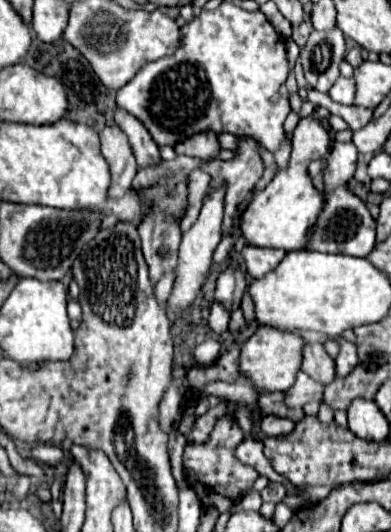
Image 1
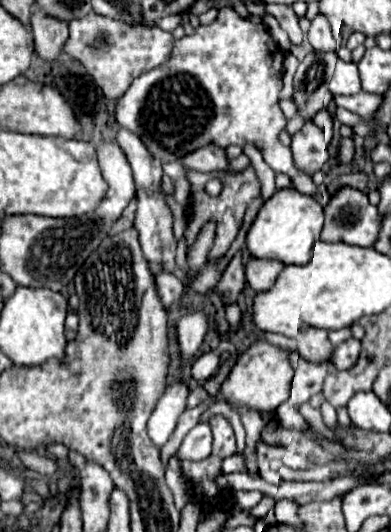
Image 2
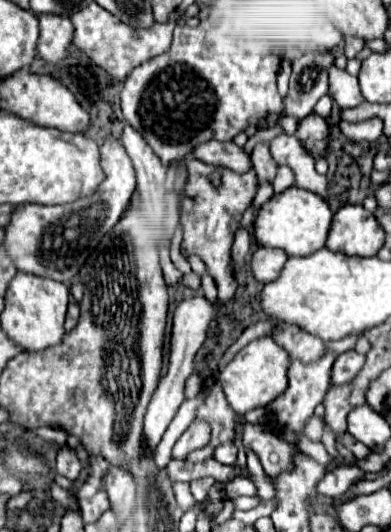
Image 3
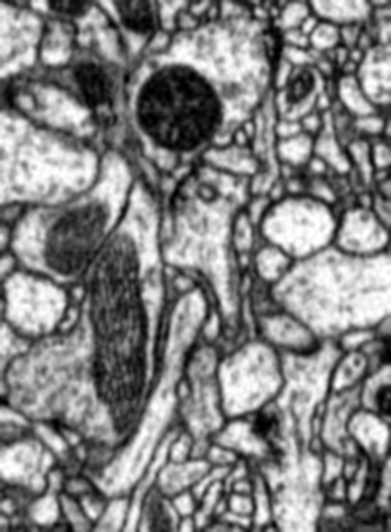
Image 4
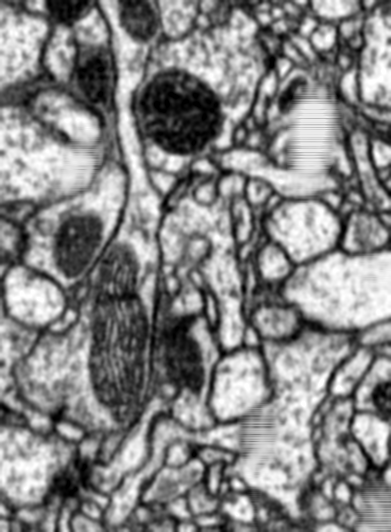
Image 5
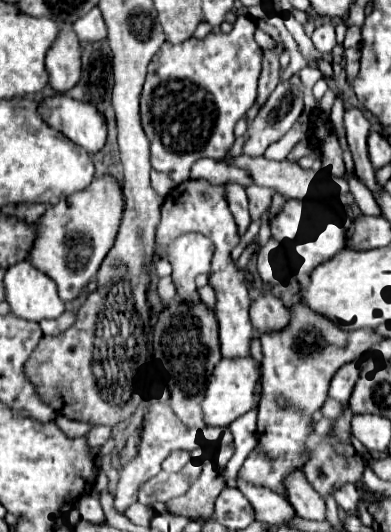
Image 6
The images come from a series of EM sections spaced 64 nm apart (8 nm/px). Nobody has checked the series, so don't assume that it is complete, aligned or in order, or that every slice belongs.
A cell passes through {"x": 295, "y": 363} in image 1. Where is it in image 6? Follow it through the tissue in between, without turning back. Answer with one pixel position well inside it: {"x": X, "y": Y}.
{"x": 231, "y": 392}

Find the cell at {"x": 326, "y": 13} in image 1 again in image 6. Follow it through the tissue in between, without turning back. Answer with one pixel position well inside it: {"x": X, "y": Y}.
{"x": 324, "y": 38}

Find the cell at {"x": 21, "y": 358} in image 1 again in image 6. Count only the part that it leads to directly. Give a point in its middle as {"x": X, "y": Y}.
{"x": 32, "y": 295}

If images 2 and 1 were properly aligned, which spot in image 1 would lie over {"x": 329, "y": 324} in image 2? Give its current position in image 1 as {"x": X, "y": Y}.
{"x": 327, "y": 335}

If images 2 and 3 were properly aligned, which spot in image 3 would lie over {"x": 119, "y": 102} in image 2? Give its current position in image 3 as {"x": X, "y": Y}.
{"x": 121, "y": 91}

